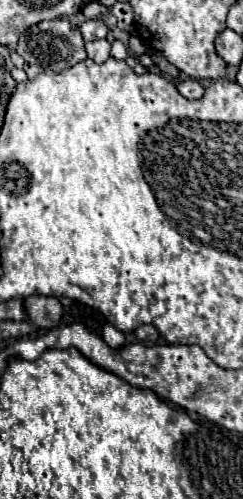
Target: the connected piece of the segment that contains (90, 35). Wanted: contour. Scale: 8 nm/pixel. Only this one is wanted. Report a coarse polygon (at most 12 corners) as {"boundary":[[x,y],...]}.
{"boundary":[[100,19],[80,25],[84,41],[106,37],[108,27]]}

